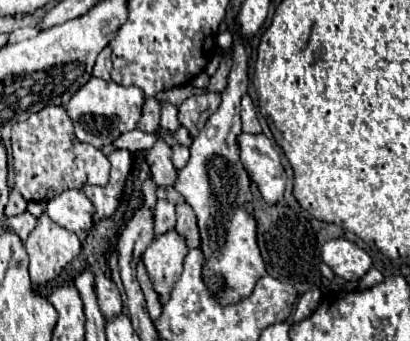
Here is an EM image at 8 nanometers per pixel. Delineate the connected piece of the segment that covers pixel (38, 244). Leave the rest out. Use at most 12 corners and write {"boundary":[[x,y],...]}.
{"boundary":[[46,215],[24,245],[30,279],[54,281],[80,253],[76,233]]}

